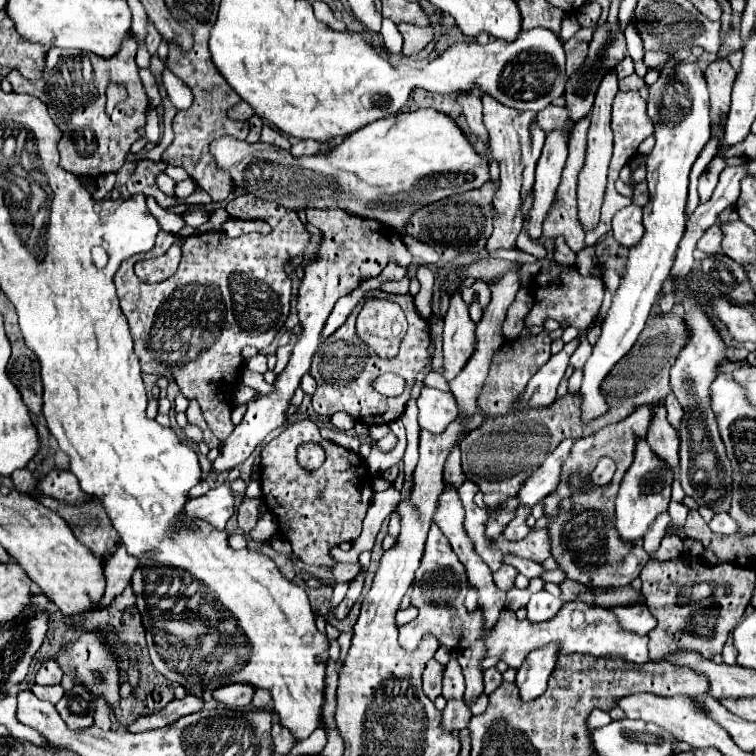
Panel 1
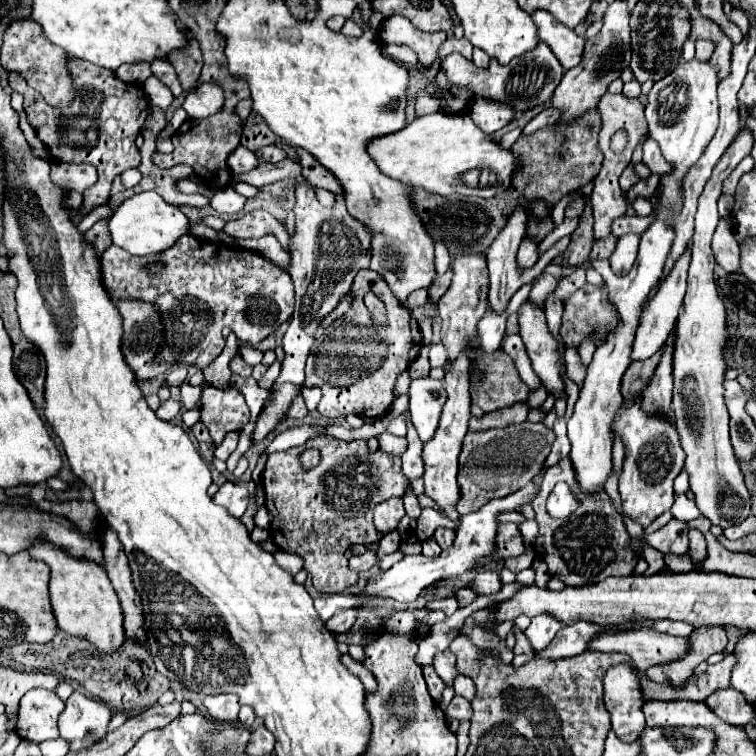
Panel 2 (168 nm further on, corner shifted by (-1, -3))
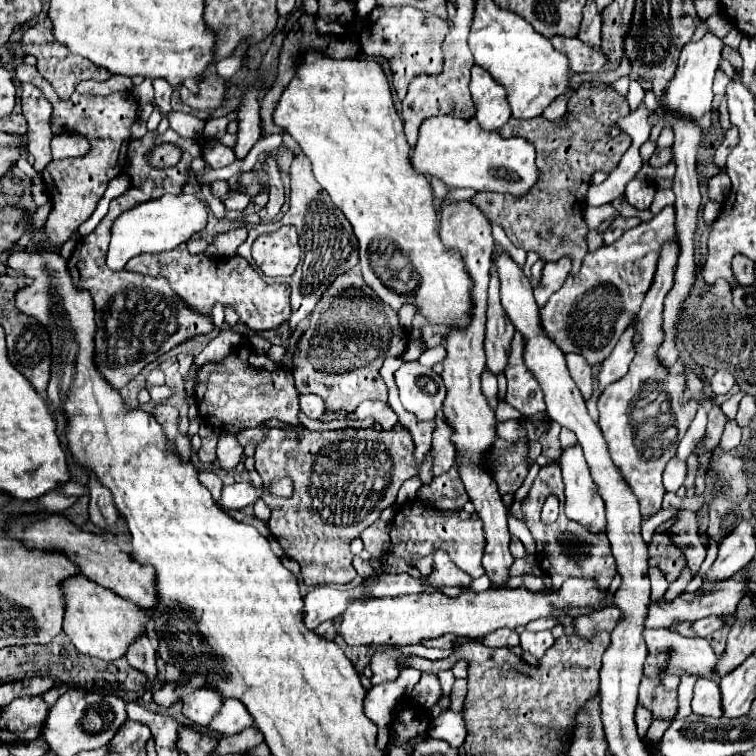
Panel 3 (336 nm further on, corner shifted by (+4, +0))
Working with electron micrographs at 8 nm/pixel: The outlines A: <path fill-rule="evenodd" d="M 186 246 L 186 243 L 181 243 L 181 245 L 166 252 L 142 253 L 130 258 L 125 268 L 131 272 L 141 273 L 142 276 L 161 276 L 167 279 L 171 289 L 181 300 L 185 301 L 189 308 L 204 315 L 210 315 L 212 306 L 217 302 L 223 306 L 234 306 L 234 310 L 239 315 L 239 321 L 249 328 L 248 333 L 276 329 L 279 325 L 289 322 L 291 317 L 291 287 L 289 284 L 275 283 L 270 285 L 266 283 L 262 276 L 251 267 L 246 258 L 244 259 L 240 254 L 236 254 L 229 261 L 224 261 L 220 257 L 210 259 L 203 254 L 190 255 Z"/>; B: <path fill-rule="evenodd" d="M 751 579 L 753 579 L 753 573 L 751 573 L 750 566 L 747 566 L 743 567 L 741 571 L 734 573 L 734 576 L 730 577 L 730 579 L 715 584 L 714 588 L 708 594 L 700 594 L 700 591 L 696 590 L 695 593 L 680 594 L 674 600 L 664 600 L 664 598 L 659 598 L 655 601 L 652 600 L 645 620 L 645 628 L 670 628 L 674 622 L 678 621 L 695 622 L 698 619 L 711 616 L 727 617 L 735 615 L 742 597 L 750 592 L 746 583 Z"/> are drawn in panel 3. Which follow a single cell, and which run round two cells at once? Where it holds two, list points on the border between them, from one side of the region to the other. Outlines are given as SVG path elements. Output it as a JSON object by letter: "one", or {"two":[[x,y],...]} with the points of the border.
{"A":"one","B":"one"}

